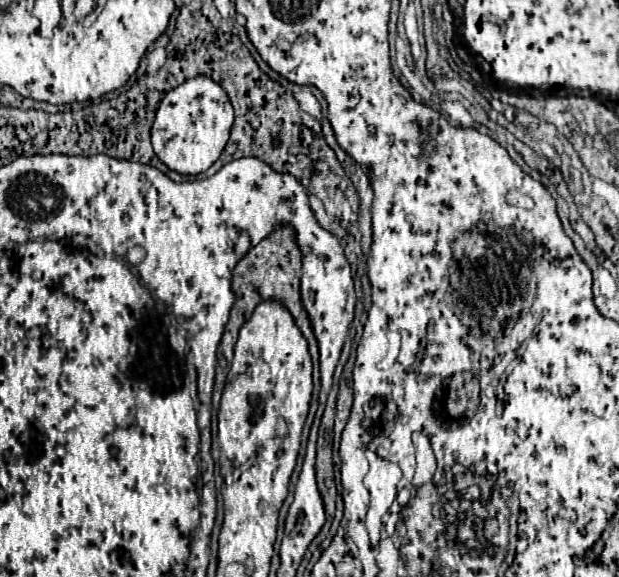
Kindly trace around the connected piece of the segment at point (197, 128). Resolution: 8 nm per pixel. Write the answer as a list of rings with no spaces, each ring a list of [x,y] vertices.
[[[197,75],[169,91],[157,109],[151,129],[151,141],[157,157],[173,171],[199,175],[207,171],[221,155],[233,125],[233,107],[225,89],[211,77]]]

